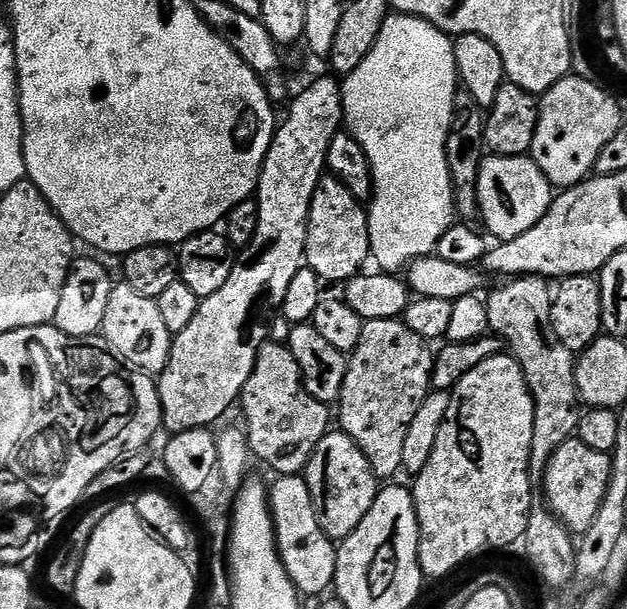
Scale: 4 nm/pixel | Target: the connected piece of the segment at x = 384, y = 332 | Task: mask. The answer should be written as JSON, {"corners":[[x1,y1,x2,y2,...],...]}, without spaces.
{"corners":[[377,319,364,324,361,339,349,355,345,383,341,387,337,402,337,425,342,432,349,434,353,443,357,443,357,447,361,447,365,459,369,459,373,467,375,476,380,479,394,478,391,476,403,469,405,435,409,431,409,423,413,423,413,415,417,415,421,403,425,403,427,394,432,392,431,372,435,366,435,358,432,350,427,349,430,349,428,342,409,331,402,319]]}

